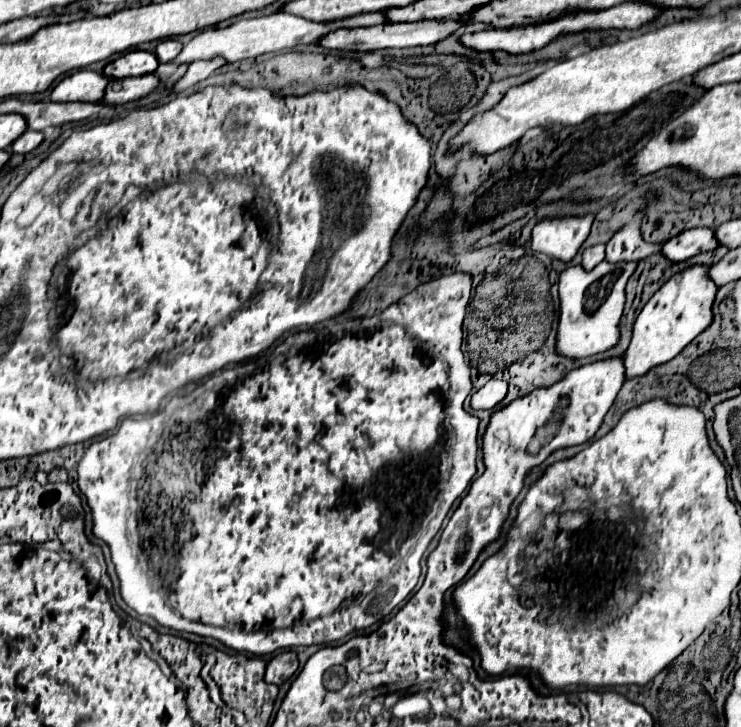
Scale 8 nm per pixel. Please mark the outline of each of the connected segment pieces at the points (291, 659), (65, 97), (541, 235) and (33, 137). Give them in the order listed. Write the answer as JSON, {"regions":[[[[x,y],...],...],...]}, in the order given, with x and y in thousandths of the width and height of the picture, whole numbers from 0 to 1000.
{"regions":[[[[395,894],[379,897],[379,900],[374,900],[374,902],[368,902],[363,908],[358,935],[377,944],[382,935],[387,935],[387,933],[393,933],[398,927],[401,916],[404,916],[404,911],[401,911],[401,900]]],[[[107,96],[88,105],[69,127],[74,140],[134,140],[139,135],[144,107],[123,96]]],[[[800,294],[733,300],[733,303],[744,303],[744,305],[727,308],[722,314],[722,325],[717,327],[717,341],[722,341],[722,347],[738,349],[744,355],[768,360],[779,349],[781,338],[789,333],[789,327],[795,325],[800,300],[803,300]]],[[[36,179],[34,184],[28,184],[28,187],[12,201],[12,206],[15,206],[18,212],[36,212],[36,209],[47,206],[47,204],[55,198],[55,193],[58,193],[58,184],[55,184],[55,182]]]]}

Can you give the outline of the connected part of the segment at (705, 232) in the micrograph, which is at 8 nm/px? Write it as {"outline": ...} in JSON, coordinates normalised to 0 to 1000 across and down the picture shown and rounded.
{"outline":[[[933,314],[903,327],[895,336],[895,352],[906,360],[922,360],[946,347],[965,344],[968,338],[970,333],[965,330],[965,322],[957,314]]]}

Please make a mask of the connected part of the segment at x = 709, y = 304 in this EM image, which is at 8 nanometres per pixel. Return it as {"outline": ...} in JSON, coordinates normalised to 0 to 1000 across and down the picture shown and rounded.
{"outline":[[[938,363],[914,374],[906,385],[900,385],[868,421],[865,432],[854,448],[854,465],[843,484],[843,506],[846,520],[865,517],[876,506],[903,498],[911,487],[916,487],[935,465],[941,465],[951,451],[962,443],[962,415],[968,404],[968,391],[957,382],[960,366]]]}

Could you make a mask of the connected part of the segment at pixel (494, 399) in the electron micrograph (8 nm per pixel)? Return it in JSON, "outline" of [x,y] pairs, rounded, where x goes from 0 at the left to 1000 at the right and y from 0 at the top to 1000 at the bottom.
{"outline":[[[663,520],[652,534],[646,534],[636,545],[636,558],[638,558],[638,564],[649,564],[649,561],[663,564],[682,547],[682,542],[684,542],[684,525]]]}

